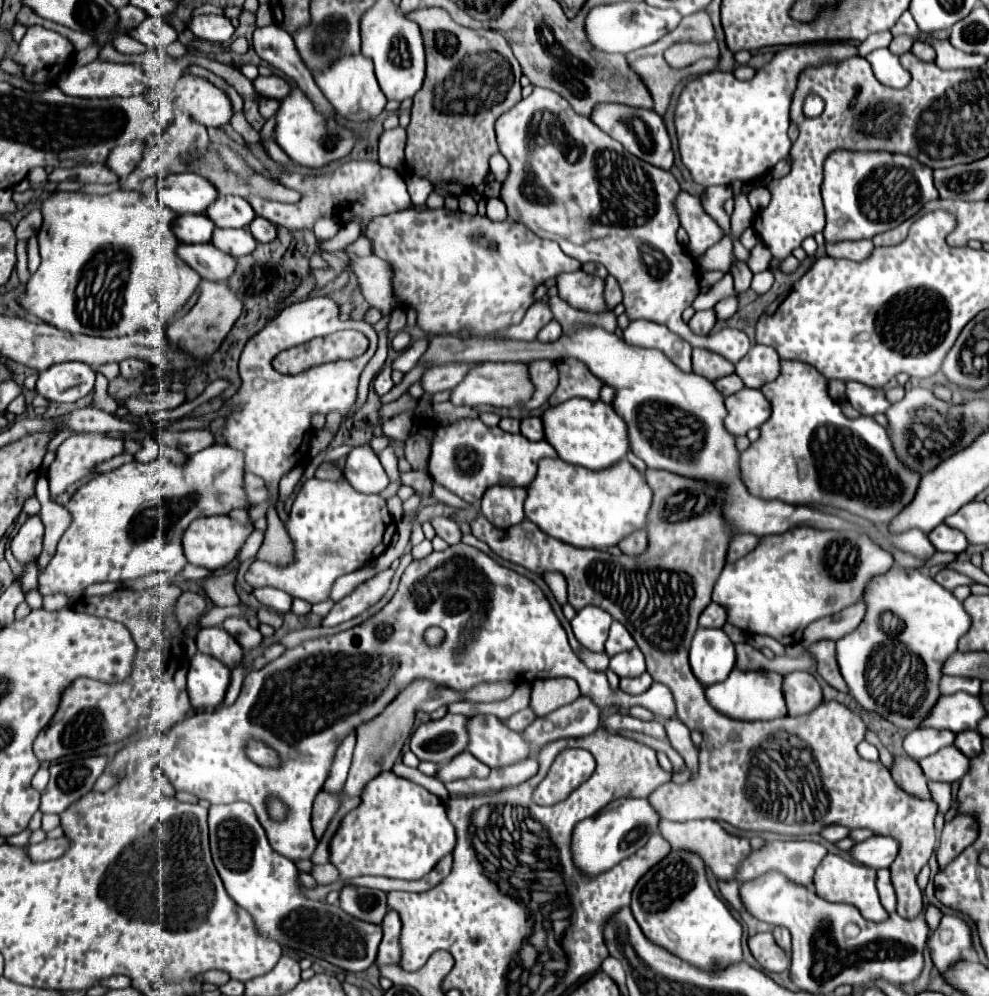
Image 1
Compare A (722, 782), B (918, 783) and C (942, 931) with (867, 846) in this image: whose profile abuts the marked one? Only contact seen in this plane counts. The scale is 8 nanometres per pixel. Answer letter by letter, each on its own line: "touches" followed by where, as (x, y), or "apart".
A: touches (896, 840)
B: apart
C: apart

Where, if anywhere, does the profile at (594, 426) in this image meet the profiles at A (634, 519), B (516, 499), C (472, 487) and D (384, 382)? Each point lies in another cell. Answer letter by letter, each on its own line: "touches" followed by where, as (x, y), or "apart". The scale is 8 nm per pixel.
A: touches (589, 468)
B: apart
C: touches (552, 446)
D: apart

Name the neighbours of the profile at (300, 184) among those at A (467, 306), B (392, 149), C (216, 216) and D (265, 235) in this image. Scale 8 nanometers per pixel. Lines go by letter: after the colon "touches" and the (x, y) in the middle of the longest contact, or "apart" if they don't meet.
A: touches (385, 214)
B: touches (386, 166)
C: touches (251, 206)
D: touches (267, 220)

